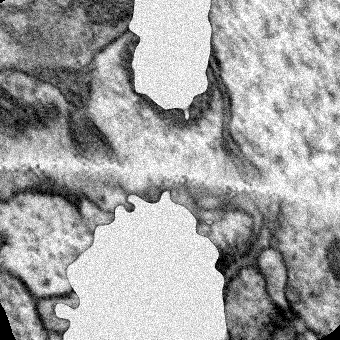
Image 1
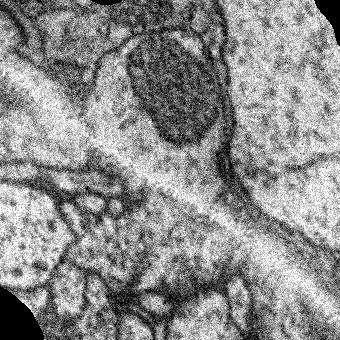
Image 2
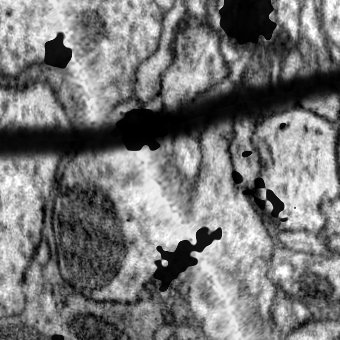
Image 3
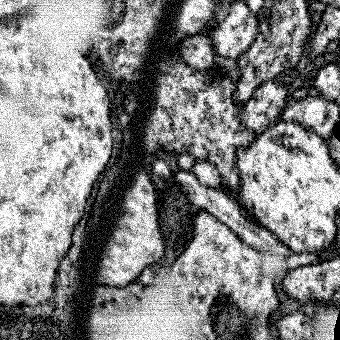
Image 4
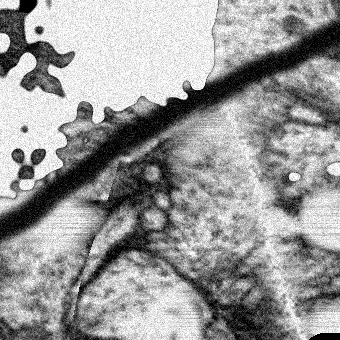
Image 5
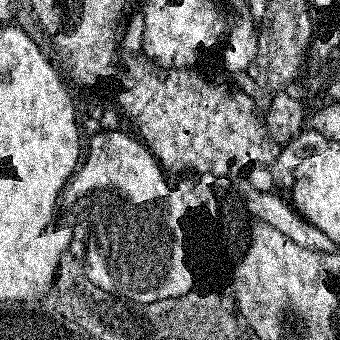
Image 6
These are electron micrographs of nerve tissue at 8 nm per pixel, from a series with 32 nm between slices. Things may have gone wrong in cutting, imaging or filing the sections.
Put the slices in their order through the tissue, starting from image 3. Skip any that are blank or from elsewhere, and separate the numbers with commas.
3, 1, 2, 4, 6, 5

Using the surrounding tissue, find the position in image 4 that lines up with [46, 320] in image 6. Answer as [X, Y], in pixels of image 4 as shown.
[45, 323]

